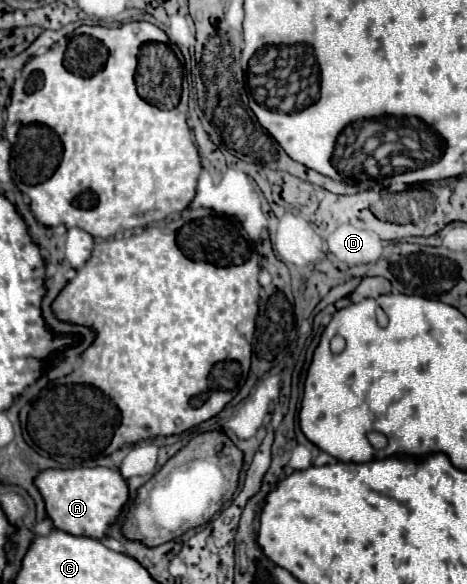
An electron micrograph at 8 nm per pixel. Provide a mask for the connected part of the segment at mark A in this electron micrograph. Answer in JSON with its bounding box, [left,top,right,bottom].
[36,466,128,538]

